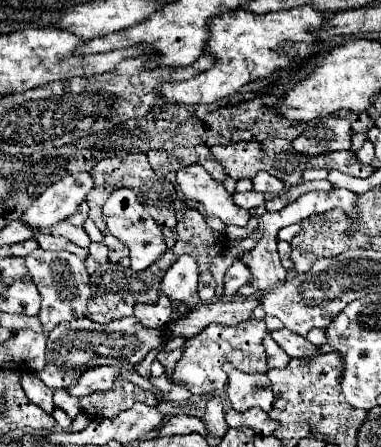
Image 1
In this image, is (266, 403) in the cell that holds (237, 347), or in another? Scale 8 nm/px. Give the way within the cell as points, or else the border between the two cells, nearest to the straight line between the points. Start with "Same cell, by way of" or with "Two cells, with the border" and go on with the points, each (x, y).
Two cells, with the border (225, 391), (228, 383), (228, 377), (224, 370), (224, 364), (226, 363), (233, 364), (239, 371), (244, 371), (245, 373), (267, 373)

